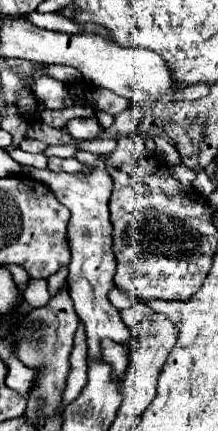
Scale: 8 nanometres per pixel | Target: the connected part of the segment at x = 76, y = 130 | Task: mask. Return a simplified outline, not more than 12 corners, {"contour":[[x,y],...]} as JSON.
{"contour":[[74,118],[66,124],[72,138],[92,140],[102,128],[96,118]]}

